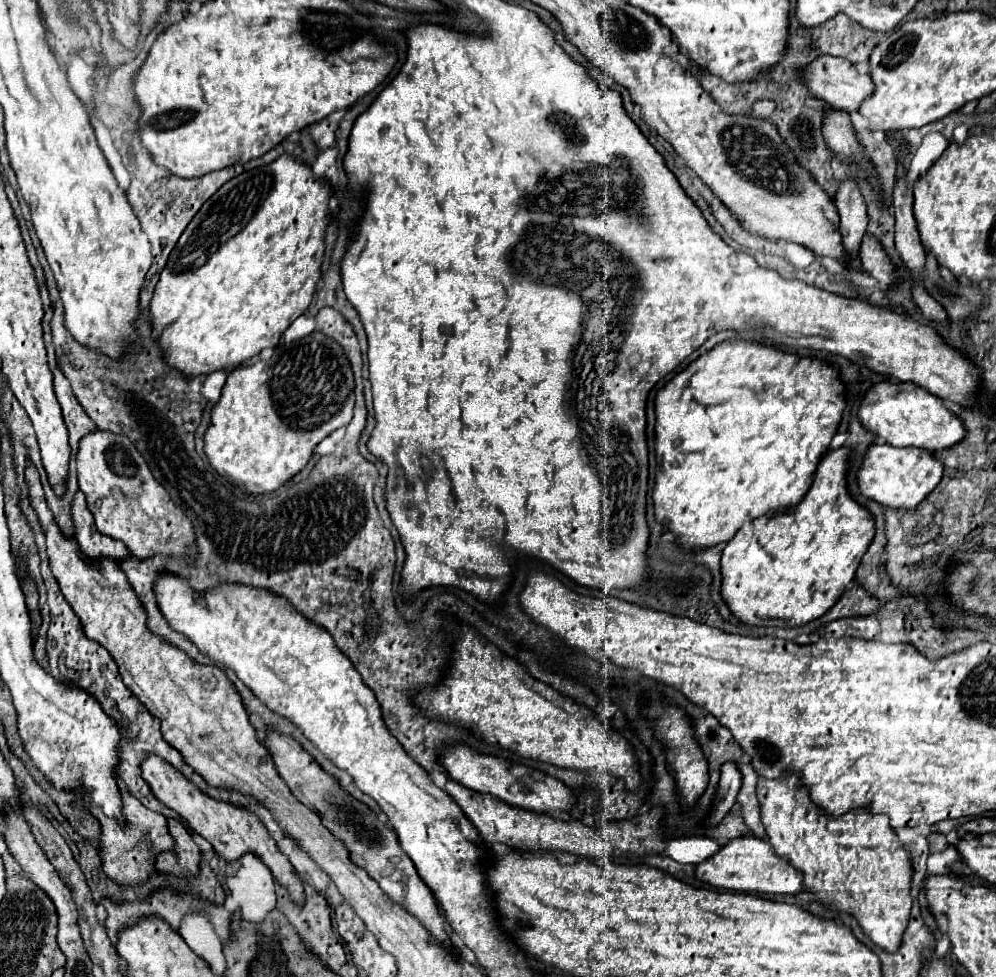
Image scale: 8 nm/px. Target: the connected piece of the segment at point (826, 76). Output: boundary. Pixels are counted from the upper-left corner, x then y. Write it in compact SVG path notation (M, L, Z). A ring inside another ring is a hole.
M819 56L815 58L815 62L811 62L811 66L803 66L803 70L799 70L799 74L803 74L803 78L807 78L807 86L811 86L811 94L815 94L817 98L823 98L827 104L847 110L847 112L855 112L859 108L859 104L863 102L863 98L867 98L873 92L873 82L869 84L870 74L868 63L859 63L856 67L847 62L845 58L835 58L835 56Z

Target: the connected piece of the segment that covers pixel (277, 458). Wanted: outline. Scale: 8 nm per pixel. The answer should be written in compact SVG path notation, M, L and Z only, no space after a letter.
M313 332L301 340L281 344L271 358L233 370L227 376L219 402L211 410L211 424L205 432L205 456L213 470L229 482L247 486L247 494L267 494L285 486L299 474L313 456L315 446L333 430L347 426L353 418L353 372L343 348Z

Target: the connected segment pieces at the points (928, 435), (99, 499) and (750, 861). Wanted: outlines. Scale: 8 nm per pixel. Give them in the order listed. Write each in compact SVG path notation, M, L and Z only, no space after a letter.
M893 380L873 384L865 392L859 404L859 420L861 426L873 432L879 442L887 442L891 446L917 446L935 452L957 444L965 436L961 420L951 410L947 410L937 396L915 384L903 384Z
M101 430L85 434L79 442L79 452L77 452L77 480L79 488L85 492L87 506L95 518L97 530L105 536L121 540L135 556L147 558L153 556L155 552L191 556L191 552L195 552L195 534L189 518L183 514L179 506L173 504L167 490L163 490L163 486L153 478L145 458L139 454L139 450L135 450L135 446L127 436Z
M739 836L721 846L713 856L695 866L695 878L723 890L735 892L765 892L765 894L795 894L801 892L801 874L773 852L773 846L757 836Z

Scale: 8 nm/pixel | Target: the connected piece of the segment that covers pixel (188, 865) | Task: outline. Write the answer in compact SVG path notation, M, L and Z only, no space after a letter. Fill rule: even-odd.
M169 818L169 832L175 838L175 848L157 856L157 870L161 874L179 876L179 878L193 878L201 872L201 850L193 842L189 830L175 818Z

